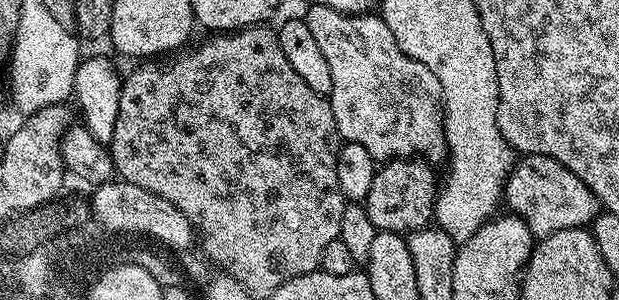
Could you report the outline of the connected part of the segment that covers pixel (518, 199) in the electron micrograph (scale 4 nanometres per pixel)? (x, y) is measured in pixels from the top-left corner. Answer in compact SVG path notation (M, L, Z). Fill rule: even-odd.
M522 155L514 163L512 172L505 180L503 200L506 205L509 203L508 211L519 217L523 222L527 222L527 226L533 231L534 237L537 238L550 236L559 230L584 228L592 225L593 220L599 213L599 205L593 191L579 177L571 174L571 170L567 170L567 166L555 162L555 158L547 158L546 156Z

